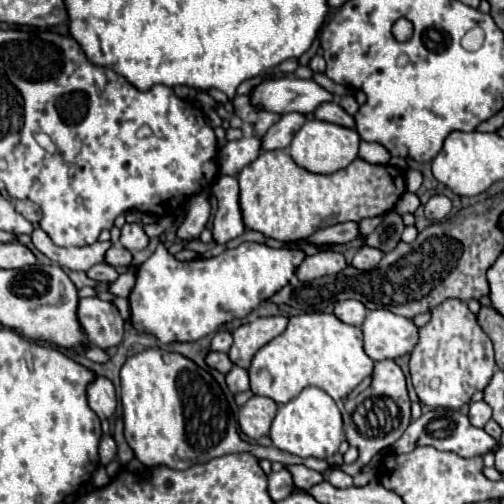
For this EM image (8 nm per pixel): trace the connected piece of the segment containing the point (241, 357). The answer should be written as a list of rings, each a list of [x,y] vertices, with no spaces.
[[[260,317],[252,323],[238,327],[232,333],[234,345],[228,357],[232,359],[234,365],[248,369],[256,351],[266,343],[270,343],[274,337],[278,337],[286,329],[286,325],[288,325],[286,317]]]

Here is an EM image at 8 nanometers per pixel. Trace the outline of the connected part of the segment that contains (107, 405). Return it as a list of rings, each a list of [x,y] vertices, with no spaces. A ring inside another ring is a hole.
[[[98,377],[90,387],[88,387],[88,403],[92,407],[92,411],[100,417],[100,419],[108,419],[114,415],[116,411],[116,391],[114,385],[106,379],[106,377]]]

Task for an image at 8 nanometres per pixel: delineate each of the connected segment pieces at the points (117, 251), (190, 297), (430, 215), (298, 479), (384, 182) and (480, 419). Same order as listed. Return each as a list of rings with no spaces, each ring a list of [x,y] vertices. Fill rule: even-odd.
[[[114,245],[106,253],[106,263],[110,263],[112,267],[130,267],[132,253],[120,245]]]
[[[242,243],[212,259],[176,261],[164,245],[144,261],[136,273],[136,285],[128,297],[134,327],[150,333],[162,343],[196,341],[214,333],[232,317],[246,317],[262,301],[278,293],[302,263],[304,253],[294,249],[272,249],[262,243]]]
[[[434,195],[424,205],[424,215],[430,221],[440,221],[450,213],[450,209],[452,209],[452,203],[450,203],[450,199],[446,195]]]
[[[290,465],[288,469],[290,469],[290,473],[294,477],[294,483],[296,483],[298,489],[310,489],[310,487],[326,481],[326,477],[322,473],[312,471],[312,469],[304,467],[304,465]]]
[[[278,149],[278,151],[264,151],[256,161],[246,165],[240,175],[240,207],[242,207],[242,217],[248,229],[260,231],[266,237],[272,237],[276,241],[298,241],[310,237],[314,231],[346,223],[346,221],[362,221],[364,217],[382,217],[384,213],[392,211],[396,201],[404,195],[406,191],[406,179],[404,171],[394,165],[372,165],[360,157],[356,157],[346,169],[340,169],[330,175],[316,175],[310,173],[302,167],[298,167],[292,157]]]
[[[472,401],[468,417],[474,427],[484,427],[488,423],[488,419],[492,417],[492,409],[486,401]]]

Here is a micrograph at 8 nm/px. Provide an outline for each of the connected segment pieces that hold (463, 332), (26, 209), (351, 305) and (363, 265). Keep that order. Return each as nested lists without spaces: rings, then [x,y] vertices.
[[[446,299],[444,303],[434,307],[432,319],[428,321],[426,327],[420,329],[418,345],[414,347],[414,351],[410,355],[410,377],[412,377],[414,389],[420,397],[420,401],[432,409],[436,409],[436,407],[460,409],[462,405],[470,403],[470,399],[476,391],[482,391],[490,383],[494,369],[496,369],[496,363],[494,363],[492,341],[480,329],[476,315],[466,307],[466,303],[460,299]]]
[[[12,201],[12,203],[16,207],[16,211],[22,217],[26,217],[32,225],[36,225],[40,221],[40,207],[36,203],[32,203],[32,201]]]
[[[348,299],[348,301],[336,303],[334,315],[336,315],[340,321],[348,323],[348,325],[360,327],[360,325],[364,323],[364,319],[366,319],[366,307],[364,307],[360,301],[356,301],[356,299]]]
[[[364,245],[364,247],[360,247],[360,249],[356,251],[356,255],[354,255],[354,259],[352,259],[352,265],[354,265],[356,269],[360,269],[360,271],[370,271],[370,269],[374,269],[374,267],[380,263],[382,257],[384,257],[382,251]]]

